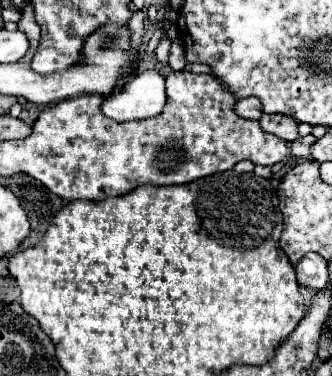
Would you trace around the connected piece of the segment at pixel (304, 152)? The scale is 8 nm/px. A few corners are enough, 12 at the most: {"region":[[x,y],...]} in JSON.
{"region":[[312,135],[298,137],[290,149],[294,157],[308,159],[316,139]]}

